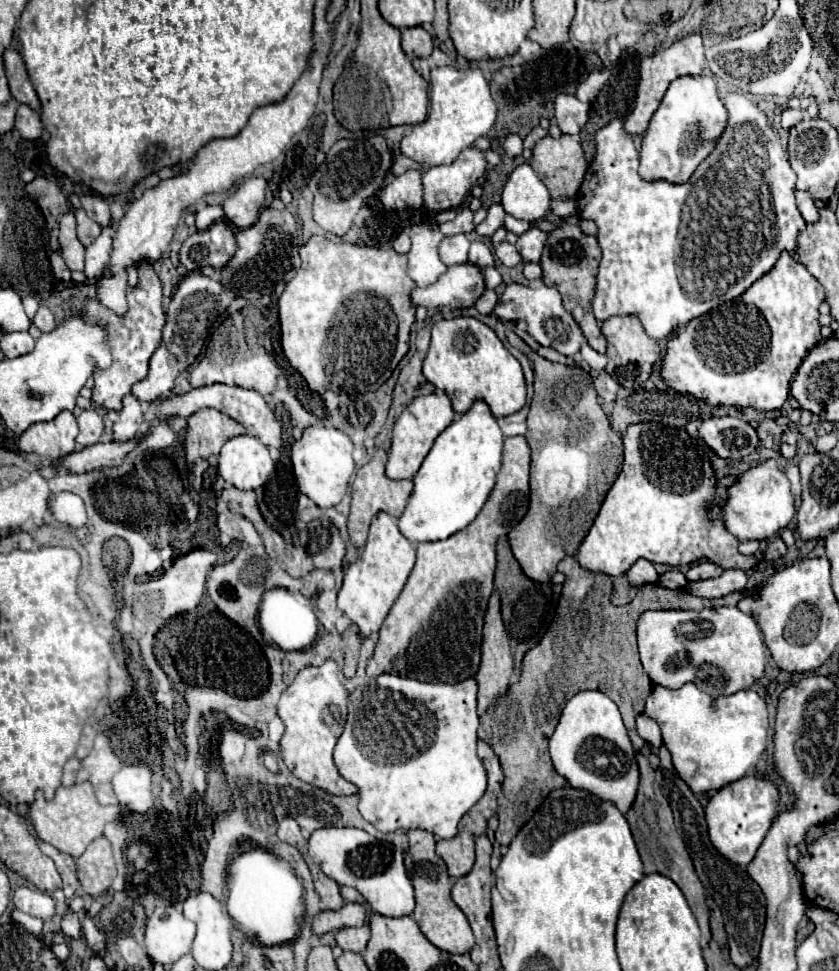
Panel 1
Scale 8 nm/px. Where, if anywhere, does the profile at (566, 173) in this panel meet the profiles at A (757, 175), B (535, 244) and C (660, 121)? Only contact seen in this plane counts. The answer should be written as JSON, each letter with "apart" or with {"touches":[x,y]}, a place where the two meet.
{"A":{"touches":[582,180]},"B":"apart","C":"apart"}

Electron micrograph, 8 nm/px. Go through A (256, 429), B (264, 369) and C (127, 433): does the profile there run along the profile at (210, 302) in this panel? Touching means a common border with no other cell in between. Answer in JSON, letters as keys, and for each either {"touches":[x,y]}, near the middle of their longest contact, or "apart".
{"A":{"touches":[164,396]},"B":{"touches":[208,337]},"C":{"touches":[138,398]}}

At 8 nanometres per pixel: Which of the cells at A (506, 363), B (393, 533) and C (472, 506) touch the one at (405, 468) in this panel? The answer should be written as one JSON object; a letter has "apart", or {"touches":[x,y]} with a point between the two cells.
{"A":{"touches":[448,397]},"B":"apart","C":{"touches":[431,447]}}

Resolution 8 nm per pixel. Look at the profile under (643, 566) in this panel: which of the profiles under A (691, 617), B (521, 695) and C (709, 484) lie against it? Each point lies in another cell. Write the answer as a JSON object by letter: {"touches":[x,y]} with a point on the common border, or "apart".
{"A":"apart","B":{"touches":[647,583]},"C":{"touches":[636,561]}}

